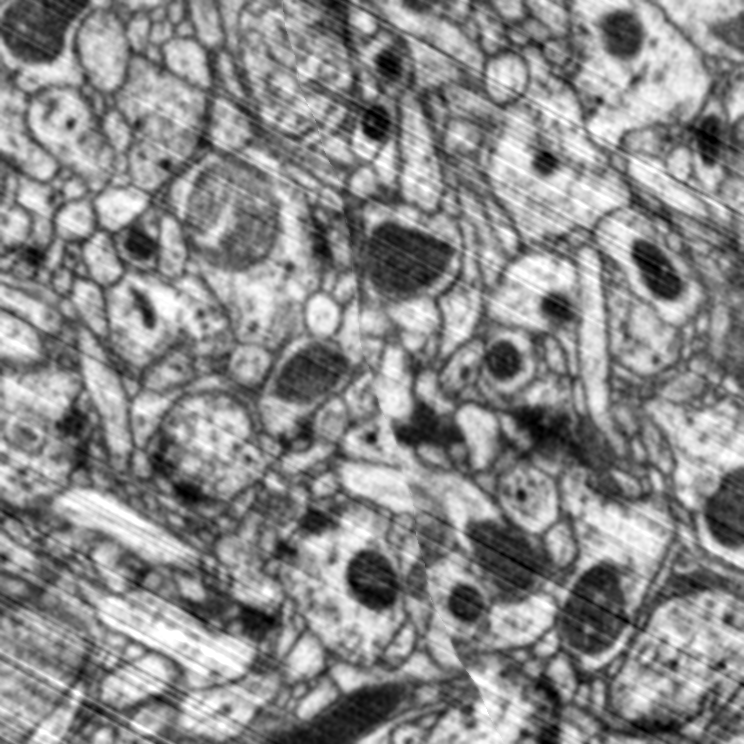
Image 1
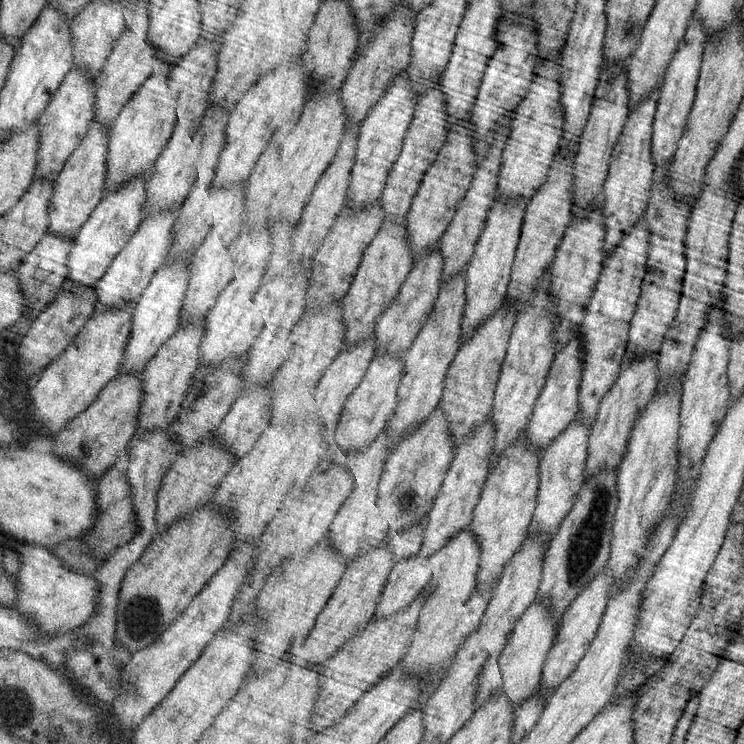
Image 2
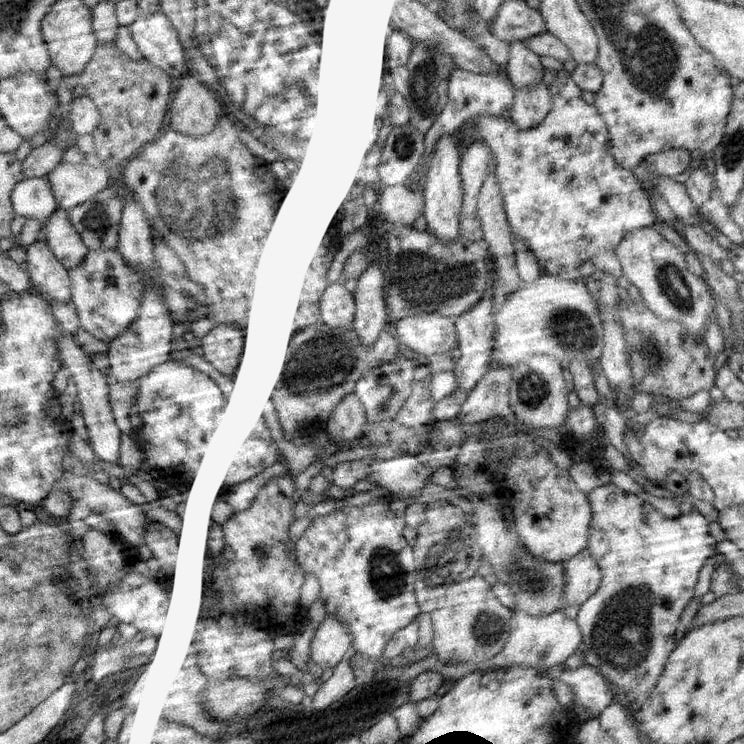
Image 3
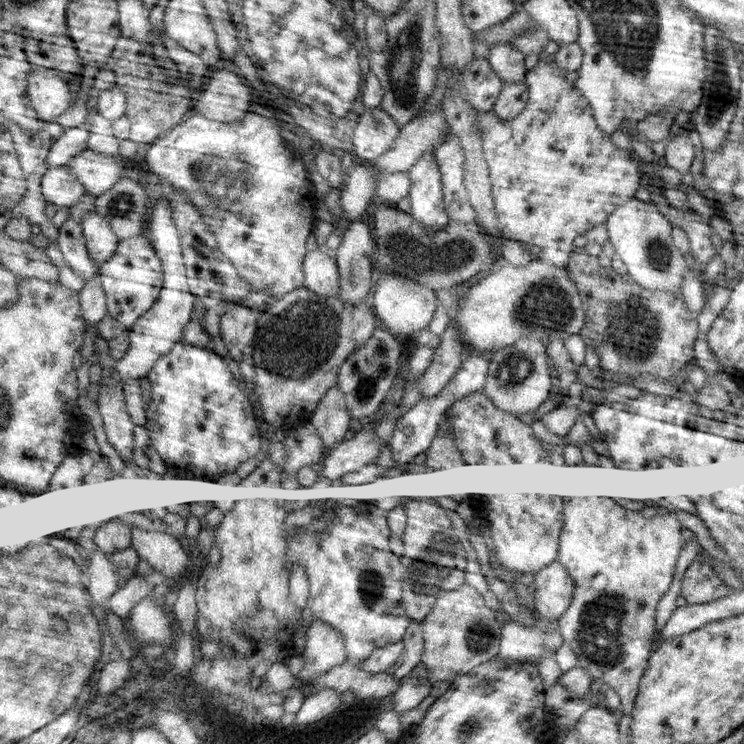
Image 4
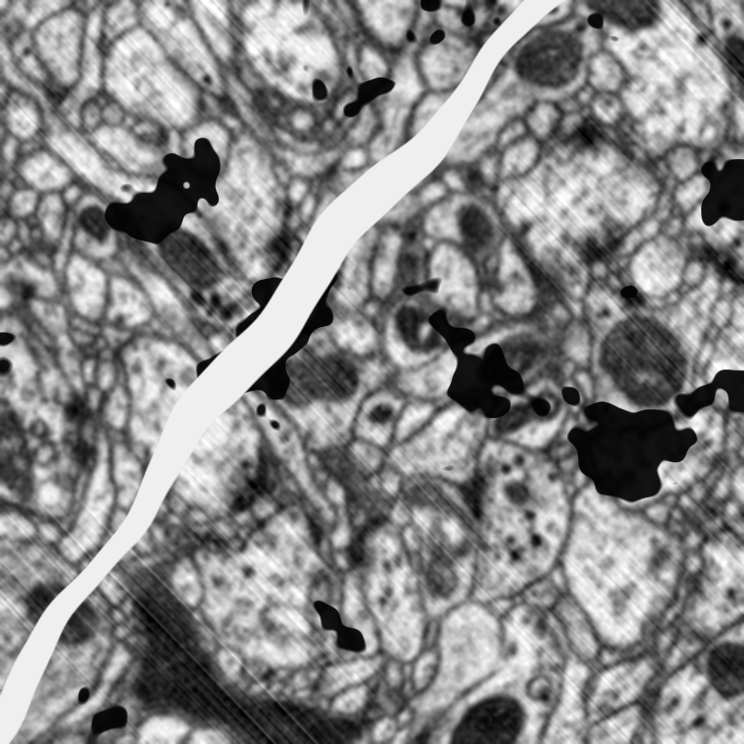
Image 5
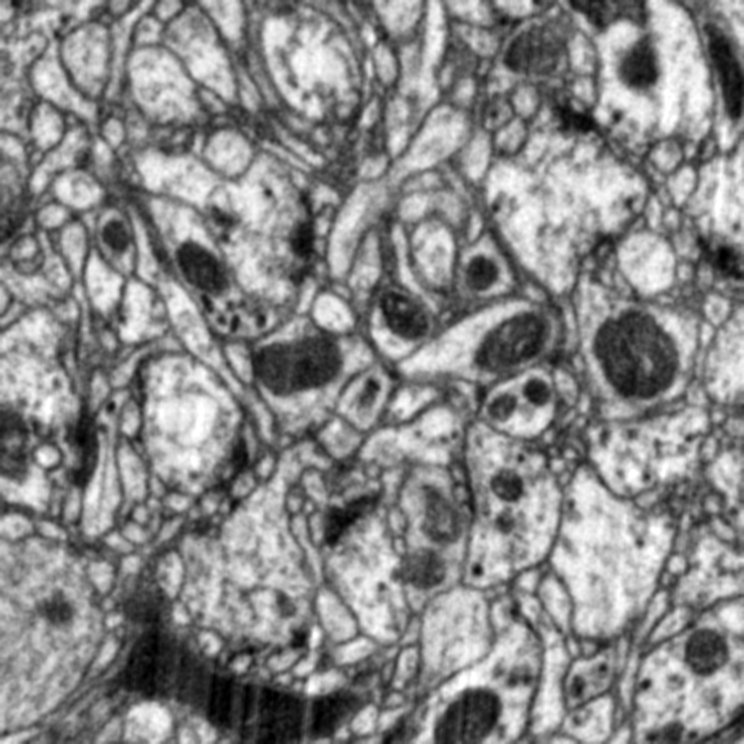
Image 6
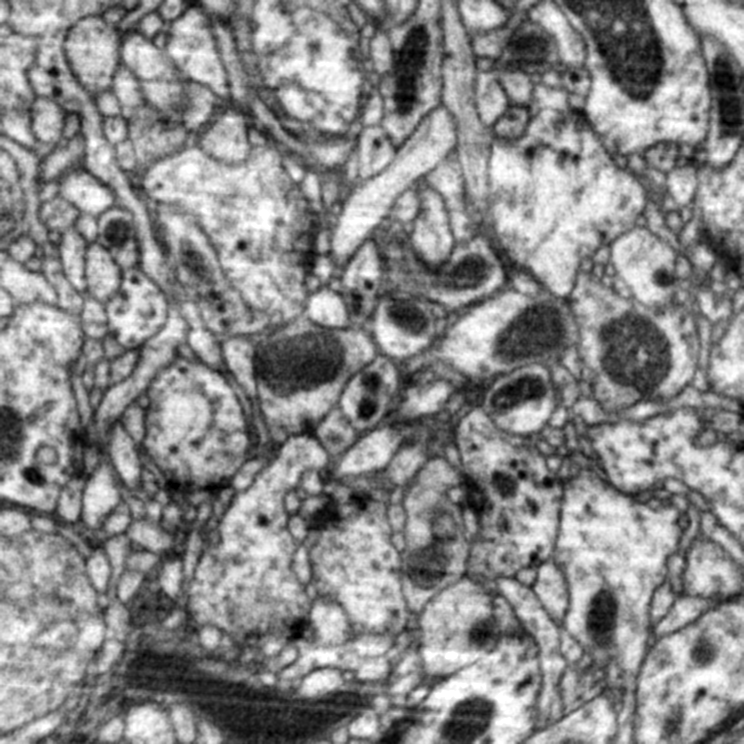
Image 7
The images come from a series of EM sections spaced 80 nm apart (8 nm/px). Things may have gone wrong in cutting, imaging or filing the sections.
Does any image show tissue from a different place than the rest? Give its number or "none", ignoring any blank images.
2

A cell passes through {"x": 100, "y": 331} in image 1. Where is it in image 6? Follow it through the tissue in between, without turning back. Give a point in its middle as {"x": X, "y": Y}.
{"x": 74, "y": 240}

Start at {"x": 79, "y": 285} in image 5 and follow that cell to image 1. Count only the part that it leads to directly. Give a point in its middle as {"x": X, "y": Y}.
{"x": 100, "y": 255}

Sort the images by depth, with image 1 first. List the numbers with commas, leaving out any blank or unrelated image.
1, 3, 4, 7, 6, 5

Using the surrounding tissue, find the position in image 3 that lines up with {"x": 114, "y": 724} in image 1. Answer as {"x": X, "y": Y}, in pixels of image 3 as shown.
{"x": 104, "y": 707}

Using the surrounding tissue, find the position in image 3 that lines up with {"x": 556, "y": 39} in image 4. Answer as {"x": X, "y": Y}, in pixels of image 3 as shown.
{"x": 579, "y": 61}

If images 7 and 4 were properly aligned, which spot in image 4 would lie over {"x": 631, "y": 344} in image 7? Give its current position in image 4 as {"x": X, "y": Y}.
{"x": 629, "y": 323}

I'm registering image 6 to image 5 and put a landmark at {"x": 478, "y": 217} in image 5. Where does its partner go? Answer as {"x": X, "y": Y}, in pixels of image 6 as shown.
{"x": 461, "y": 204}

